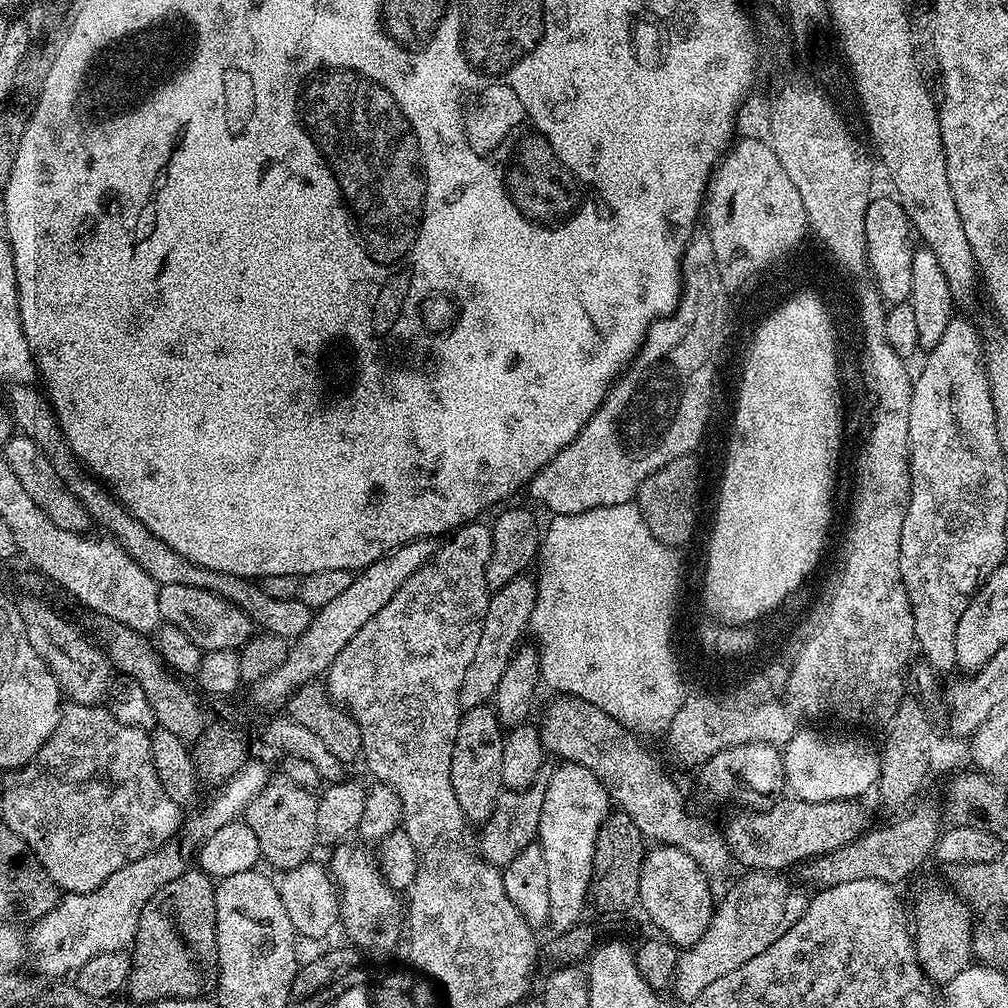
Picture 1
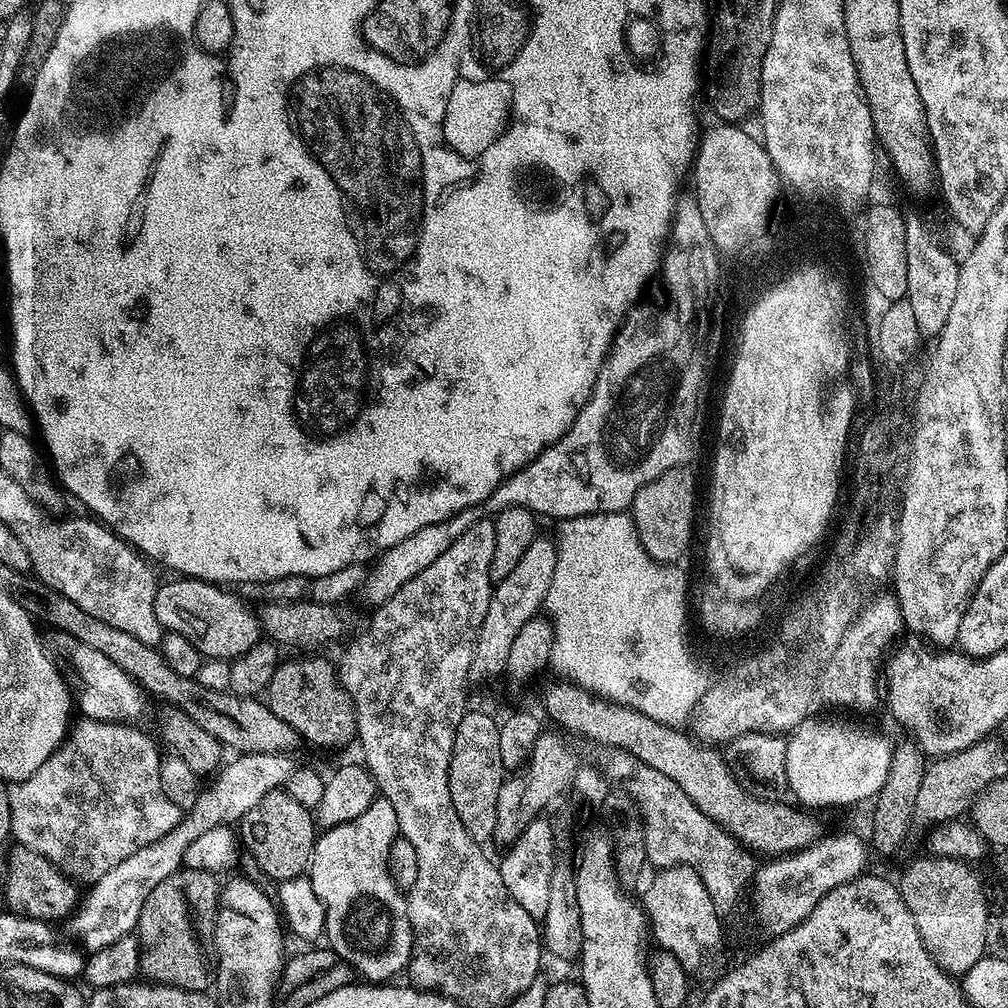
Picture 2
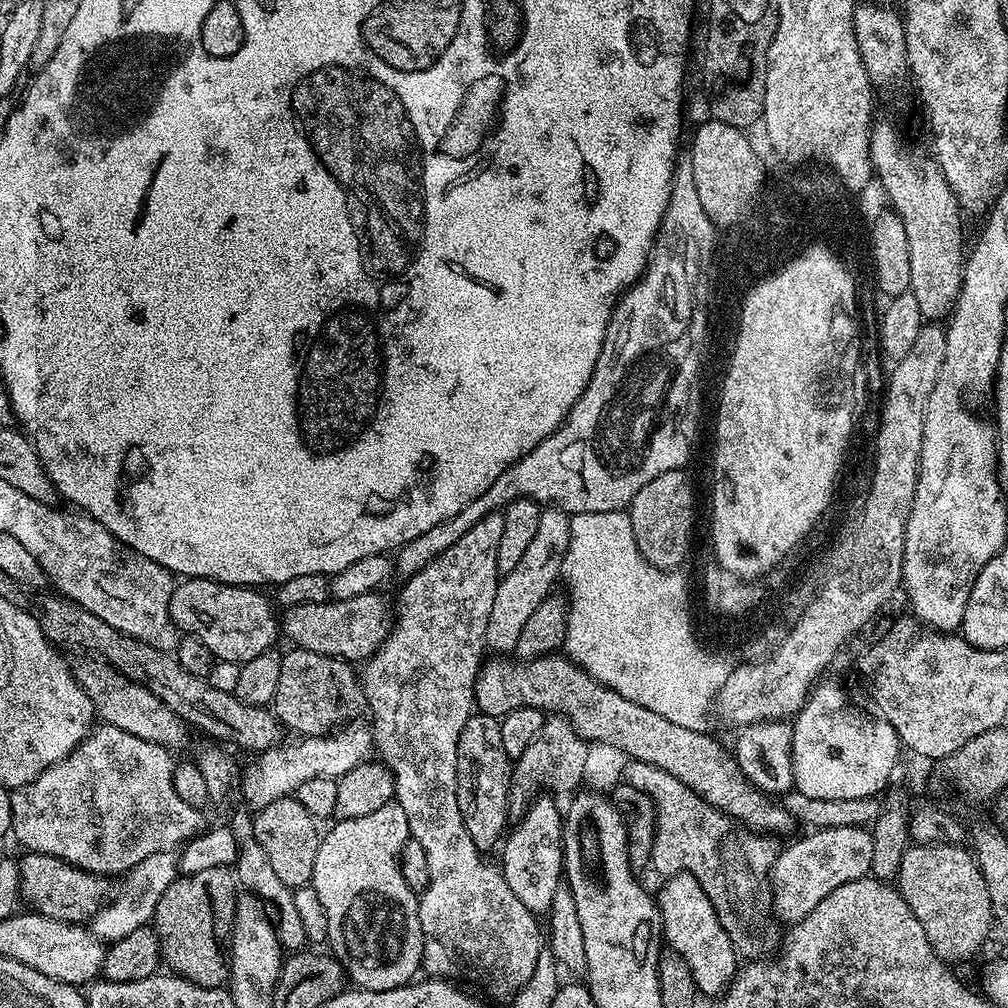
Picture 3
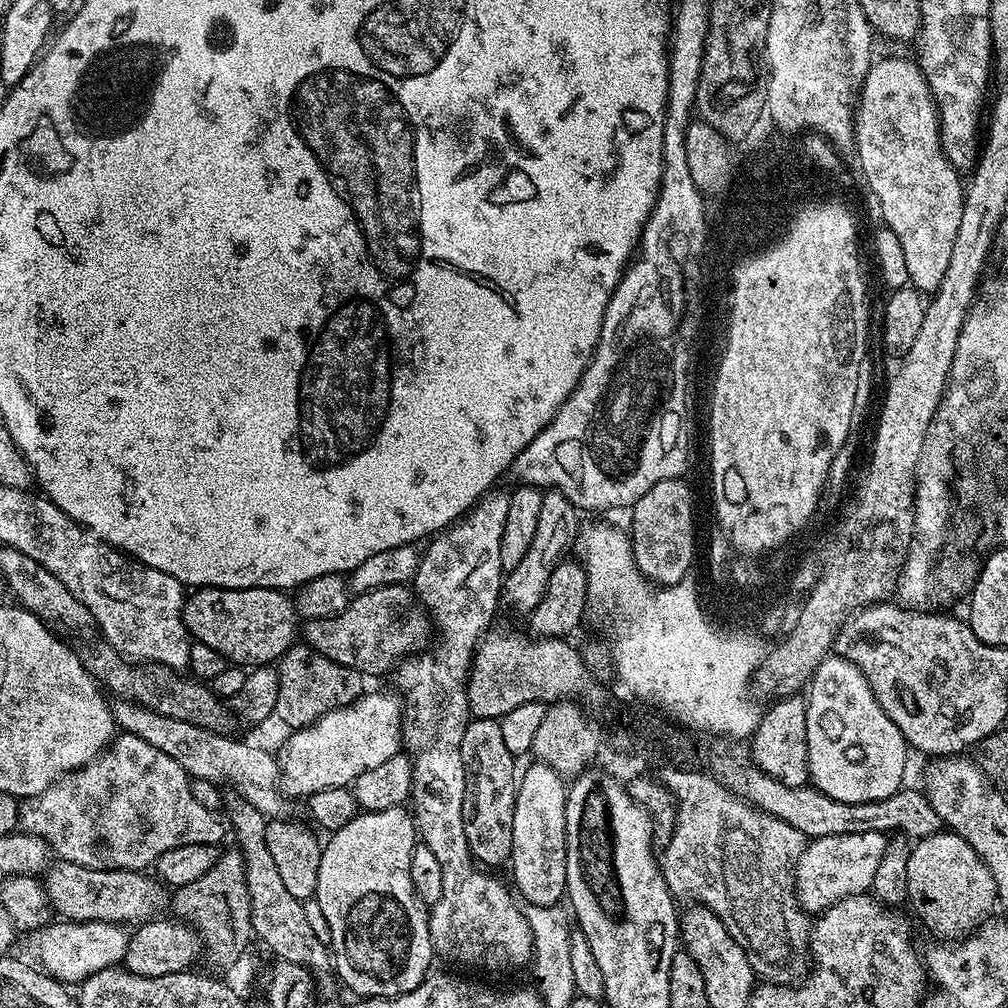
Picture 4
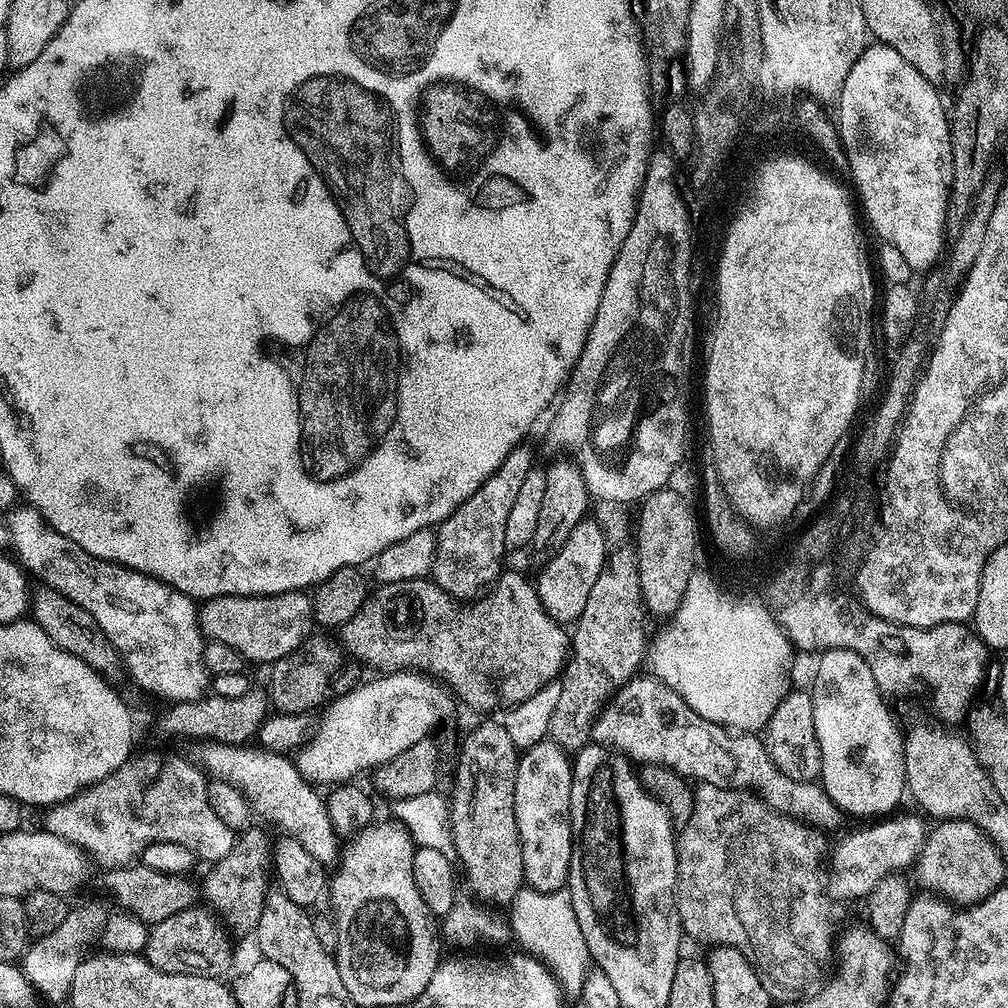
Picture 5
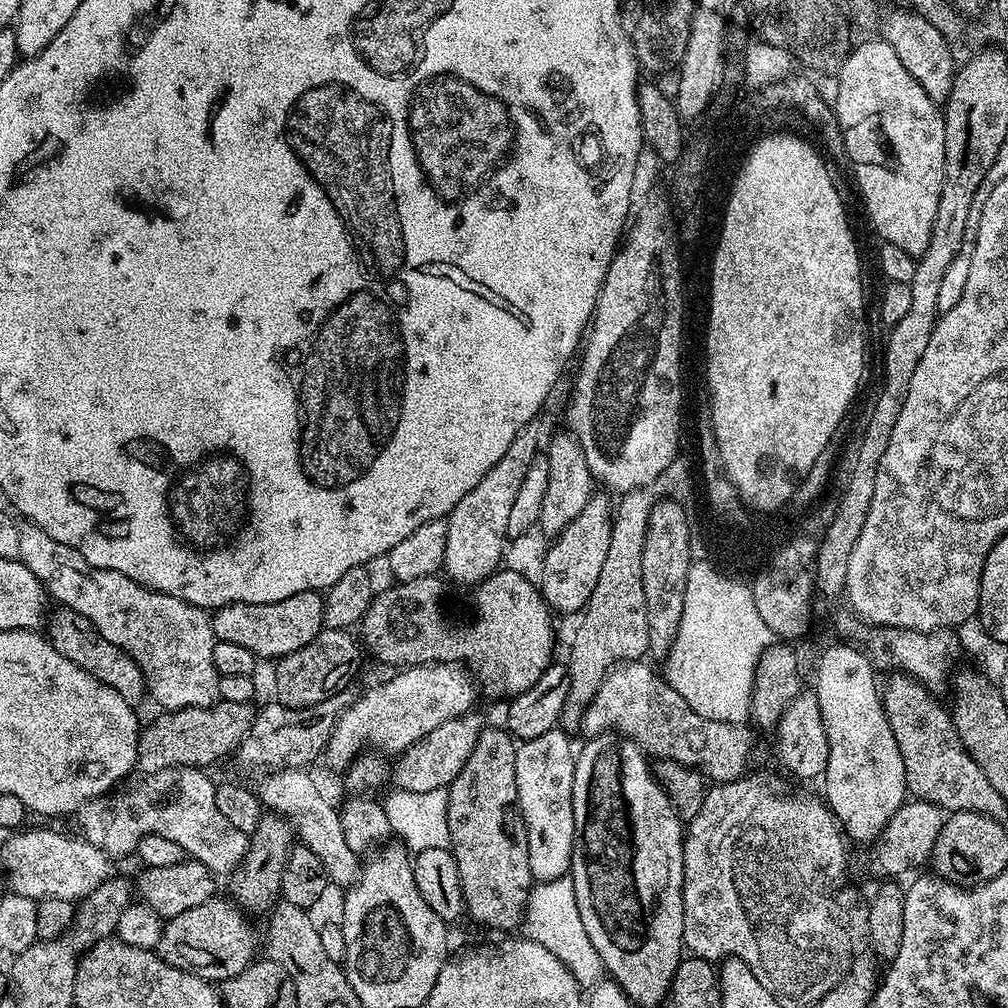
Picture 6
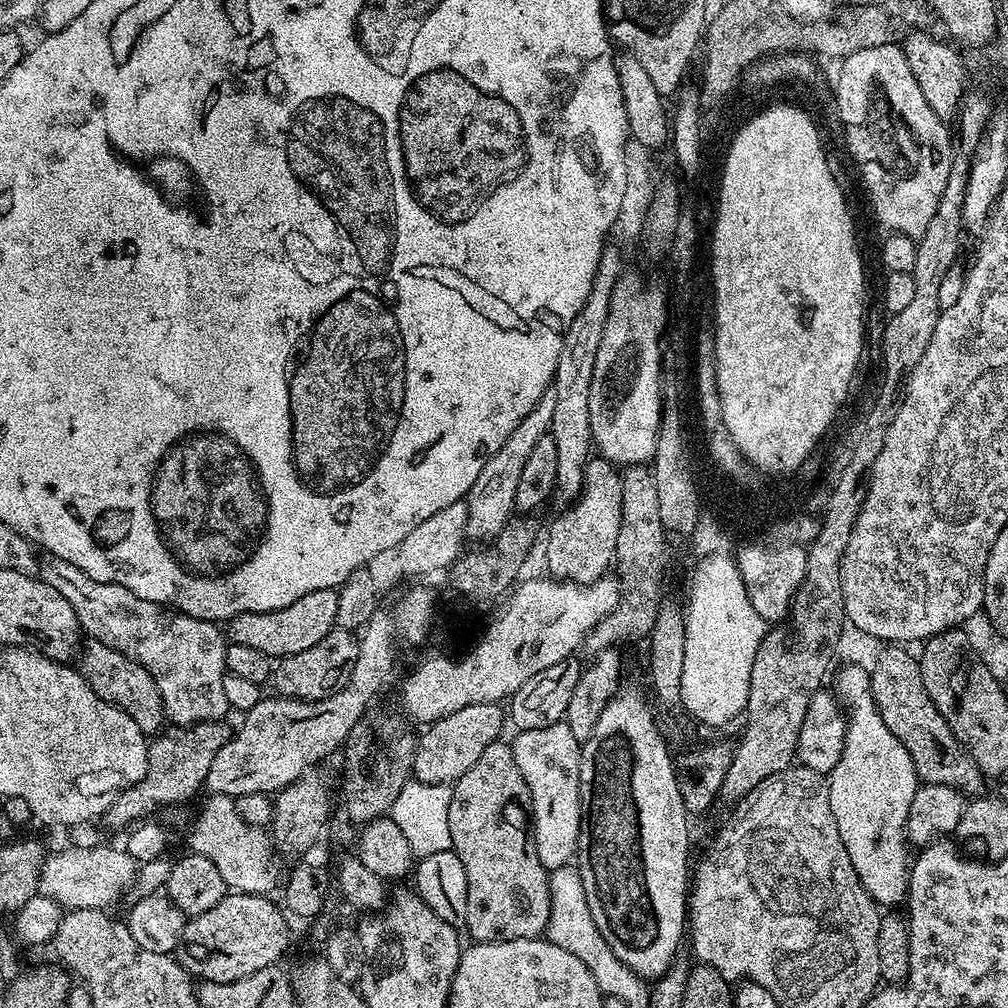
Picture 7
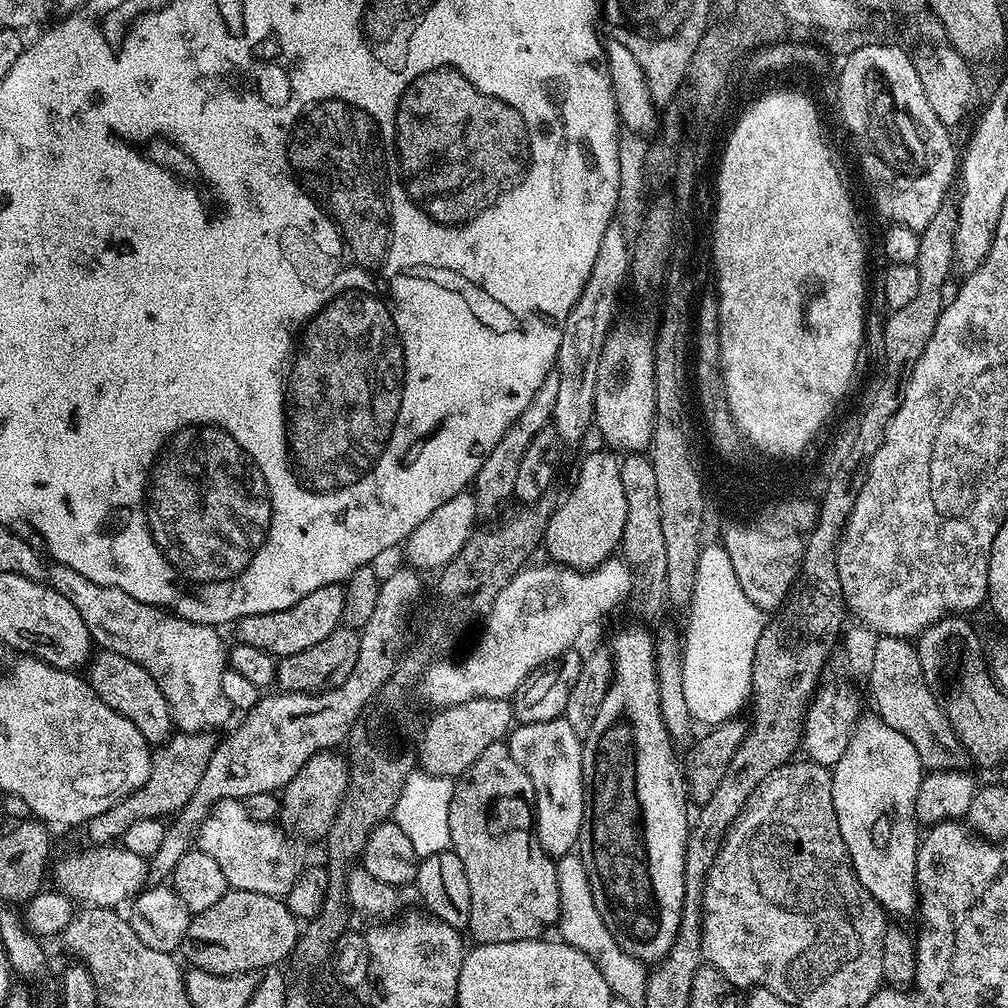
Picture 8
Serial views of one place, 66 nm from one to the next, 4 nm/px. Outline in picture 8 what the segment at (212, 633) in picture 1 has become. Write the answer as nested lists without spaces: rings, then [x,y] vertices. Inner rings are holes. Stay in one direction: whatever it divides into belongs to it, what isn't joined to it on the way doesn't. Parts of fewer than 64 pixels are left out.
[[[343,583],[318,586],[318,590],[306,594],[286,610],[244,616],[235,625],[236,632],[240,635],[237,636],[239,643],[266,650],[266,654],[277,658],[298,654],[301,650],[307,650],[309,646],[315,646],[317,642],[322,642],[322,638],[334,634],[334,630],[341,627],[346,610],[345,589]]]

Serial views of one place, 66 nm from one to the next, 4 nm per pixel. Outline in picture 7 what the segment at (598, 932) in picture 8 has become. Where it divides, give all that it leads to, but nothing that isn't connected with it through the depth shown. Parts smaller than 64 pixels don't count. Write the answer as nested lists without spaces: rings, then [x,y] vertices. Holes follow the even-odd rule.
[[[569,862],[551,869],[548,873],[548,889],[550,890],[550,918],[546,927],[547,939],[554,946],[562,946],[562,950],[570,950],[574,958],[578,958],[594,974],[594,982],[598,982],[601,993],[613,991],[612,972],[625,971],[622,962],[606,946],[606,938],[598,934],[598,926],[594,926],[594,918],[590,915],[590,906],[586,906],[586,890],[582,890],[582,874],[576,869],[575,863]]]

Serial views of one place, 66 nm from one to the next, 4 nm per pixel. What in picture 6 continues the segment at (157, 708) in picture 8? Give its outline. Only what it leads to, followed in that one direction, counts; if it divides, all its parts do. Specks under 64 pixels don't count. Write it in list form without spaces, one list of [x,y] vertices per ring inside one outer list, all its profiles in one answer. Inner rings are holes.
[[[56,606],[53,609],[53,612],[51,609],[46,616],[46,635],[48,641],[58,650],[58,654],[70,658],[74,666],[86,670],[86,674],[98,678],[98,682],[102,682],[110,690],[122,694],[124,700],[137,702],[136,700],[145,699],[144,675],[123,650],[114,646],[114,642],[106,642],[106,638],[102,638],[96,627],[86,618],[82,618],[82,614],[63,606]]]

